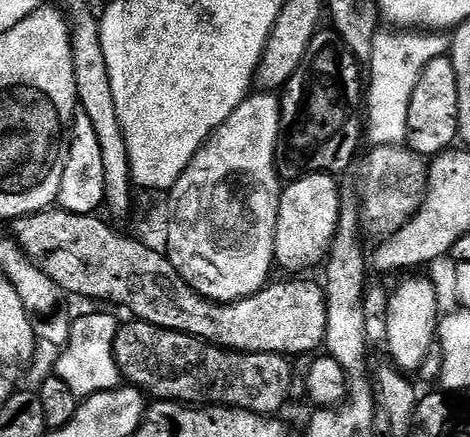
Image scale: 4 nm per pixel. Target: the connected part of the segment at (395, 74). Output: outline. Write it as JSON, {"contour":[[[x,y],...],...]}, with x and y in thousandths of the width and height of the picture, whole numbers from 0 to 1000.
{"contour":[[[849,73],[857,78],[800,76],[791,87],[789,199],[777,206],[777,252],[781,243],[781,307],[798,334],[838,334],[857,330],[870,316],[870,252],[887,192],[900,172],[900,158],[926,133],[940,133],[953,121],[955,96],[934,73]]]}

